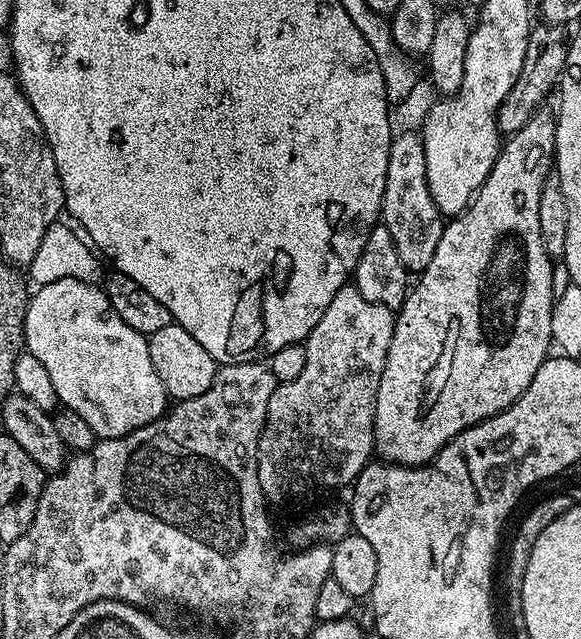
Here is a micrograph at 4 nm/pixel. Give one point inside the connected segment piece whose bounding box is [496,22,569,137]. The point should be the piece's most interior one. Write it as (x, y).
(547, 49)

